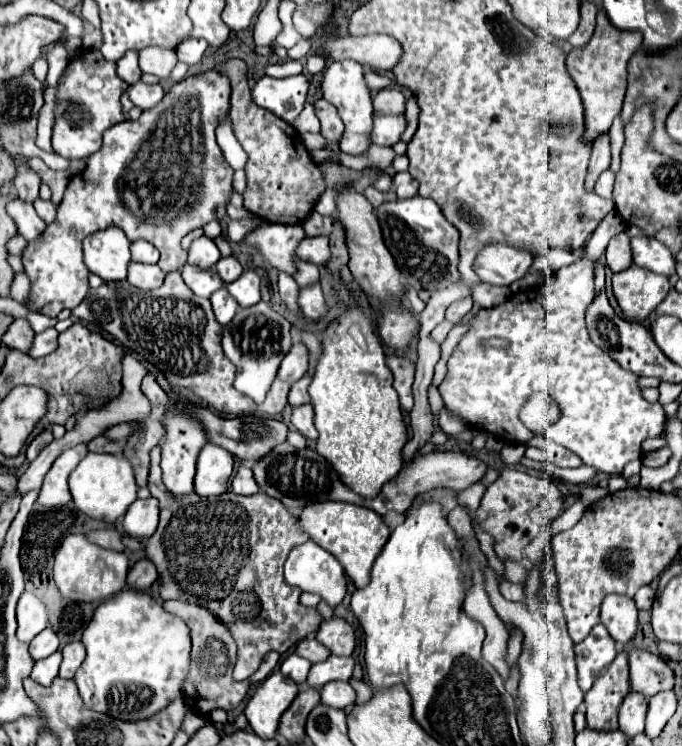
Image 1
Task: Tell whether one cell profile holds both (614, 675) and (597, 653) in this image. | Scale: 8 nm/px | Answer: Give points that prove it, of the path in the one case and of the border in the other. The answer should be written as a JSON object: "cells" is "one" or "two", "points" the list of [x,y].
{"cells":"two","points":[[584,693],[587,693],[593,687],[595,680],[606,667],[609,667],[609,664],[617,657],[620,649]]}

